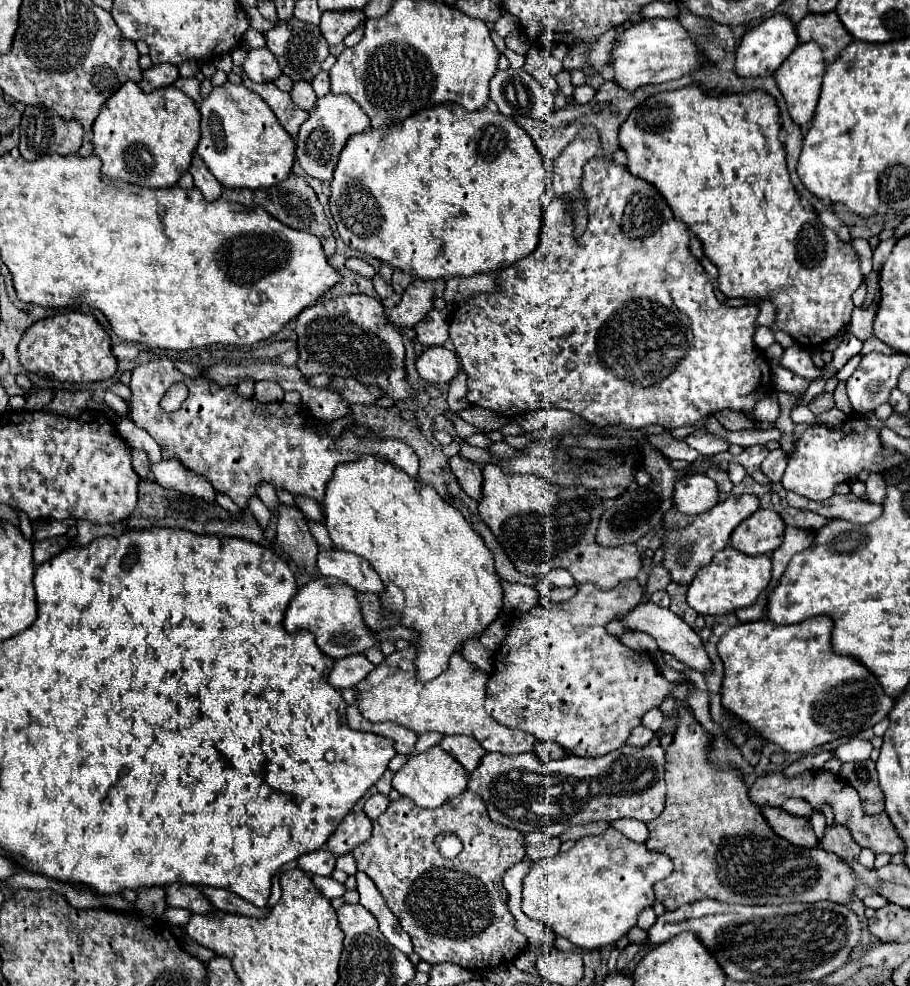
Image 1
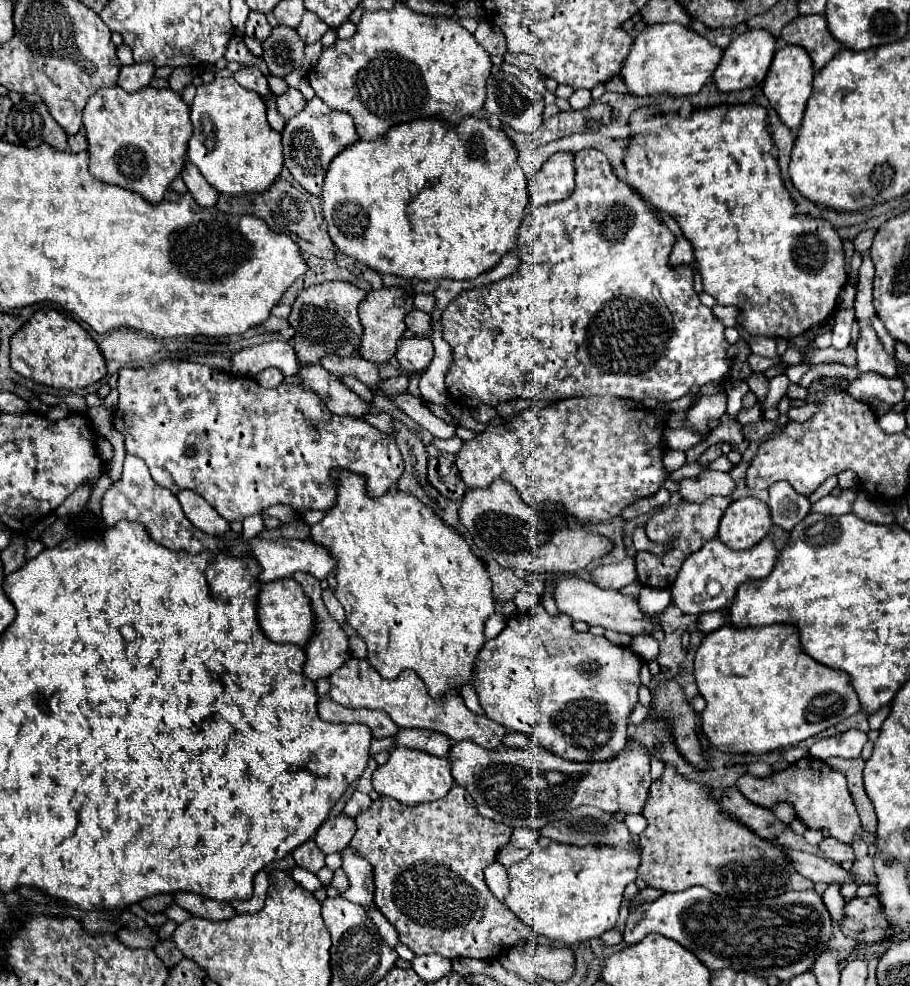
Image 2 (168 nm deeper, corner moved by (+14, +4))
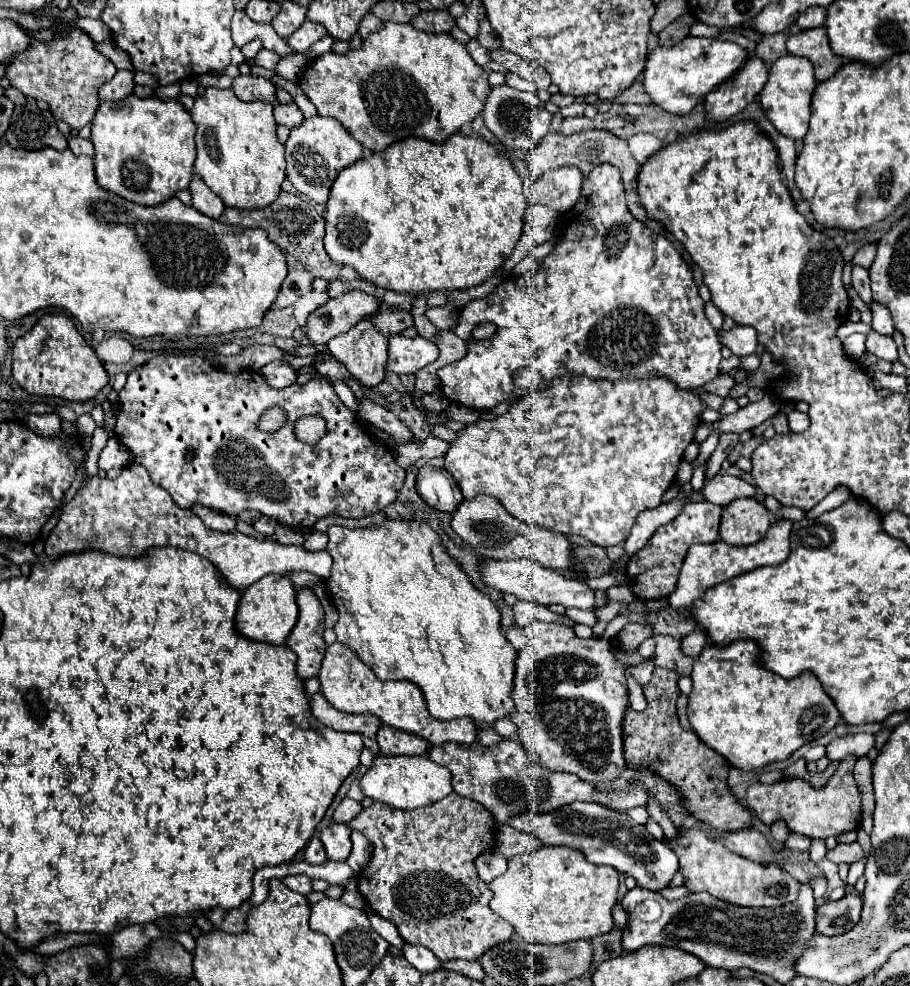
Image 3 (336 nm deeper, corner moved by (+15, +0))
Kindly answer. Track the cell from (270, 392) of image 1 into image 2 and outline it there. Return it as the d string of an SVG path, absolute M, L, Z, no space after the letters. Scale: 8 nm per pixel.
M269 367L269 369L261 371L261 373L257 373L255 381L259 385L263 385L263 387L277 387L283 381L283 373L279 369L275 369L275 367Z

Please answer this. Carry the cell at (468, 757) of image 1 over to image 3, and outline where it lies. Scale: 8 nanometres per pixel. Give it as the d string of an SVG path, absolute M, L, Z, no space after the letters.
M380 725L376 733L376 741L382 755L426 755L430 747L430 743L426 743L424 739L412 737L388 725Z

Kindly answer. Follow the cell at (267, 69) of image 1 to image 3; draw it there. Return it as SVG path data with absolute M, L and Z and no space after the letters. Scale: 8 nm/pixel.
M238 75L234 79L232 91L242 101L266 101L276 105L276 85L270 79L254 75Z

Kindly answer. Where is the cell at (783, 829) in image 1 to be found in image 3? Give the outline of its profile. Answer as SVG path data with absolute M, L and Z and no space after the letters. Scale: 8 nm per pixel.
M656 667L648 685L644 685L644 695L648 707L638 713L626 709L622 721L624 739L624 759L632 769L650 769L652 773L664 777L684 801L684 809L698 821L714 829L746 829L750 827L750 811L736 801L728 789L730 763L708 745L704 745L696 733L682 729L676 715L676 699L680 689L676 685L678 675L664 667Z

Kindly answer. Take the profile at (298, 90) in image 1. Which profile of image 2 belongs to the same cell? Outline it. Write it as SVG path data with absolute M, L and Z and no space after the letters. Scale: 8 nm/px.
M289 87L283 95L277 97L277 111L285 117L285 119L291 119L295 117L303 107L305 107L305 97L301 95L301 91Z

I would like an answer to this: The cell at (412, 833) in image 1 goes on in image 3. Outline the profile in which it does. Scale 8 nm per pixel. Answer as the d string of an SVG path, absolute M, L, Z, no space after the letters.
M450 793L432 805L412 811L394 809L386 803L374 801L352 819L350 827L362 831L372 843L372 857L362 873L356 875L358 891L362 893L370 909L396 925L404 941L424 945L440 961L450 961L478 959L484 949L490 949L492 945L498 945L500 941L508 941L512 937L514 929L504 919L496 917L488 907L492 891L484 881L480 881L474 865L476 855L484 853L484 849L494 847L492 819L482 805L472 799L460 797L458 793Z

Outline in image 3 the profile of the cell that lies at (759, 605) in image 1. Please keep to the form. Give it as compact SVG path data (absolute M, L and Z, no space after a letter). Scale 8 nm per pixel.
M694 629L690 635L686 635L686 637L682 639L680 649L682 649L682 653L684 653L684 655L694 657L694 659L696 659L696 657L702 653L702 649L706 647L706 643L708 643L708 639L706 639L704 631Z

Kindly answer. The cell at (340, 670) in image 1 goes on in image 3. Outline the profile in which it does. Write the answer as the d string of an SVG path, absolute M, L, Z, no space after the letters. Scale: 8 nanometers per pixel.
M300 589L296 603L298 621L286 639L286 647L290 647L298 655L298 677L308 679L318 675L320 663L326 653L326 643L322 639L324 611L310 589Z

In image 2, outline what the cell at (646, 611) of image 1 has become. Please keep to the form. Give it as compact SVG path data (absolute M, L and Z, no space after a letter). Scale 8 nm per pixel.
M557 575L553 577L557 581L555 587L555 601L559 611L567 613L569 617L577 621L585 621L587 625L601 625L605 629L617 631L617 633L627 633L627 635L653 635L655 621L651 615L641 611L641 605L635 597L623 595L619 591L605 591L597 589L597 585L579 579L575 575Z

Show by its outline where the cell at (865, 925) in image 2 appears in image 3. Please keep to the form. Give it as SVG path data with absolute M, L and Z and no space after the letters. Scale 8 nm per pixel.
M844 895L838 901L826 901L816 909L816 931L822 935L840 935L852 929L860 919L862 899L858 895Z

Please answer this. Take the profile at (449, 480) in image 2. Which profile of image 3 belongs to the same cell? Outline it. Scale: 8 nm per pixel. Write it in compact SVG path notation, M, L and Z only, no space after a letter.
M422 467L416 477L416 491L418 495L434 509L452 513L462 503L462 493L458 483L446 469Z

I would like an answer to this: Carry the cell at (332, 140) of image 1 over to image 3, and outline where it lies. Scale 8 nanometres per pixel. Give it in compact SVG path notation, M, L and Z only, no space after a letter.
M316 115L306 119L300 129L292 129L286 141L286 179L300 195L306 195L314 203L324 205L338 173L362 157L364 147L354 137L350 137L350 133L338 121Z

